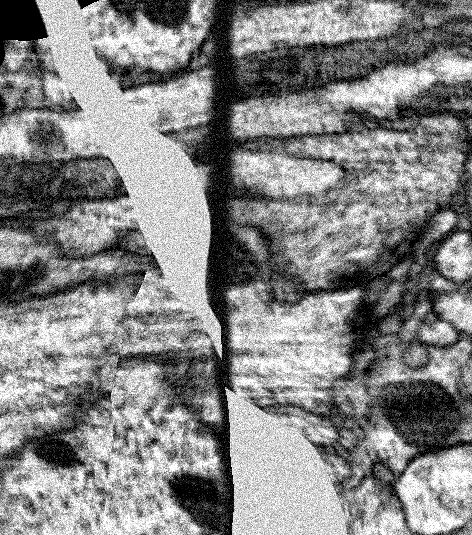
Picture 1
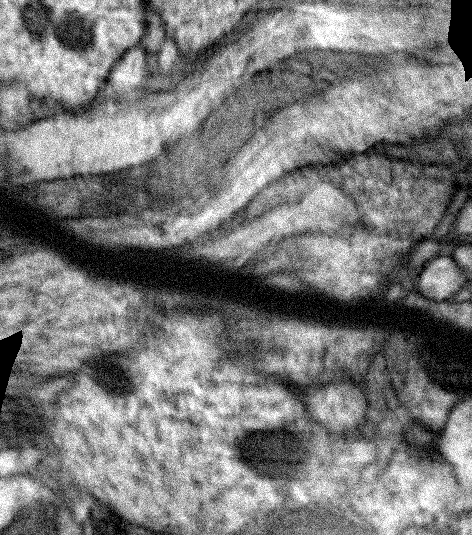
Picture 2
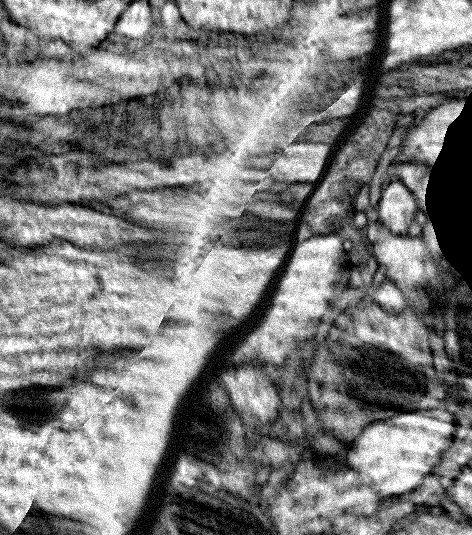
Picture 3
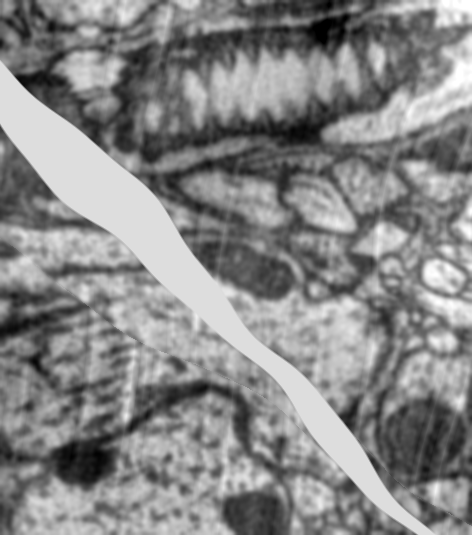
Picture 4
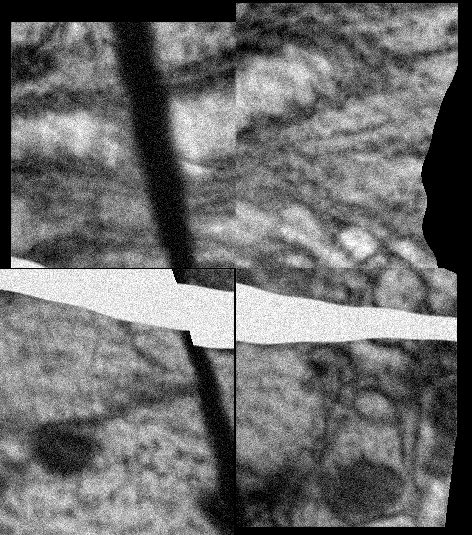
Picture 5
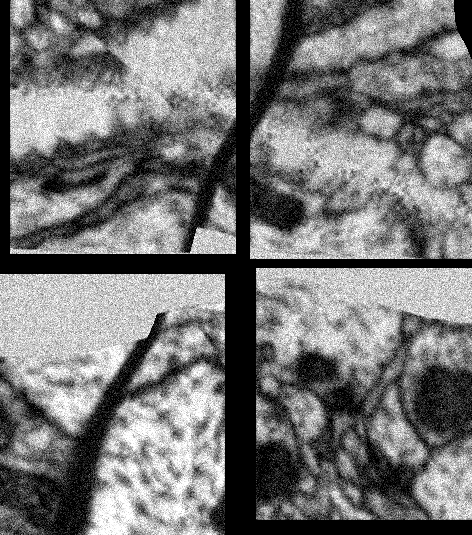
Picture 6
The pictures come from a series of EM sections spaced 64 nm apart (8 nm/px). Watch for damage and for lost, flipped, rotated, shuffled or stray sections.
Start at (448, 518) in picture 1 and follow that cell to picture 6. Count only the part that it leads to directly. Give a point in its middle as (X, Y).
(461, 486)

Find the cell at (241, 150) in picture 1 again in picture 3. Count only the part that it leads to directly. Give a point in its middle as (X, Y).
(305, 161)

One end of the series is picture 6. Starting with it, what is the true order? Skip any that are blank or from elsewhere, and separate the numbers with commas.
6, 5, 4, 3, 2, 1

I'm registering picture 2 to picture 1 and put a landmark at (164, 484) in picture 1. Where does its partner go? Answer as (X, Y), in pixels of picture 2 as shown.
(221, 448)

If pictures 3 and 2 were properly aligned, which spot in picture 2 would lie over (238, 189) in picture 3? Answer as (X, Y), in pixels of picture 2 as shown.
(235, 255)

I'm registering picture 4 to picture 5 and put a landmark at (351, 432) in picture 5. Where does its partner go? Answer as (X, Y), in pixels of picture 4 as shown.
(422, 369)

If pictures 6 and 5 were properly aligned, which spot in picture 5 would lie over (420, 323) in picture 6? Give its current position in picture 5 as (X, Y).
(345, 422)

